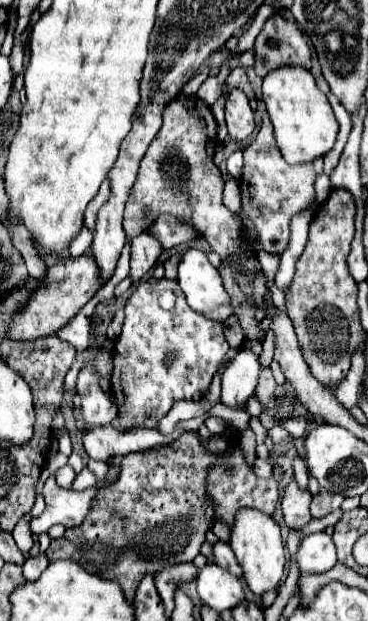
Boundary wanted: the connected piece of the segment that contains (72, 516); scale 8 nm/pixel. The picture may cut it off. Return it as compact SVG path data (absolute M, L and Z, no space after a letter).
M49 476L43 488L43 496L45 496L45 512L37 518L33 518L29 522L31 532L33 534L43 534L47 532L53 524L63 524L65 528L73 528L79 526L93 504L93 498L97 498L99 488L87 488L87 490L65 490L61 486L57 486L55 476Z

